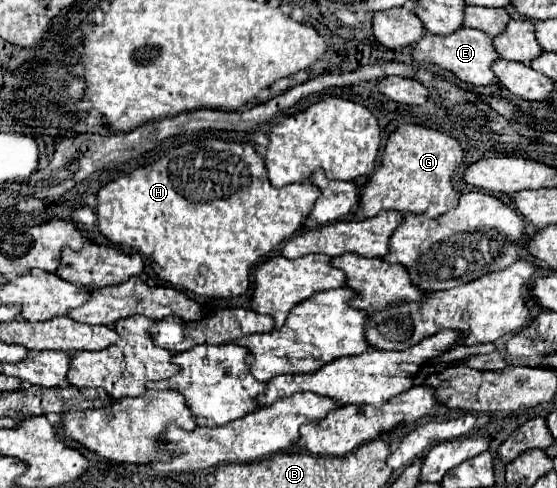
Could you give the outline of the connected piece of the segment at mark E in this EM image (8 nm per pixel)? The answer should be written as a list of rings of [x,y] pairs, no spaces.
[[[459,29],[447,37],[441,35],[425,35],[419,39],[419,43],[413,49],[413,59],[417,63],[431,63],[437,65],[441,69],[447,69],[451,73],[455,73],[463,83],[469,85],[493,85],[497,83],[495,73],[491,71],[493,63],[499,59],[499,53],[493,45],[493,37],[487,33],[481,33],[479,29]]]

